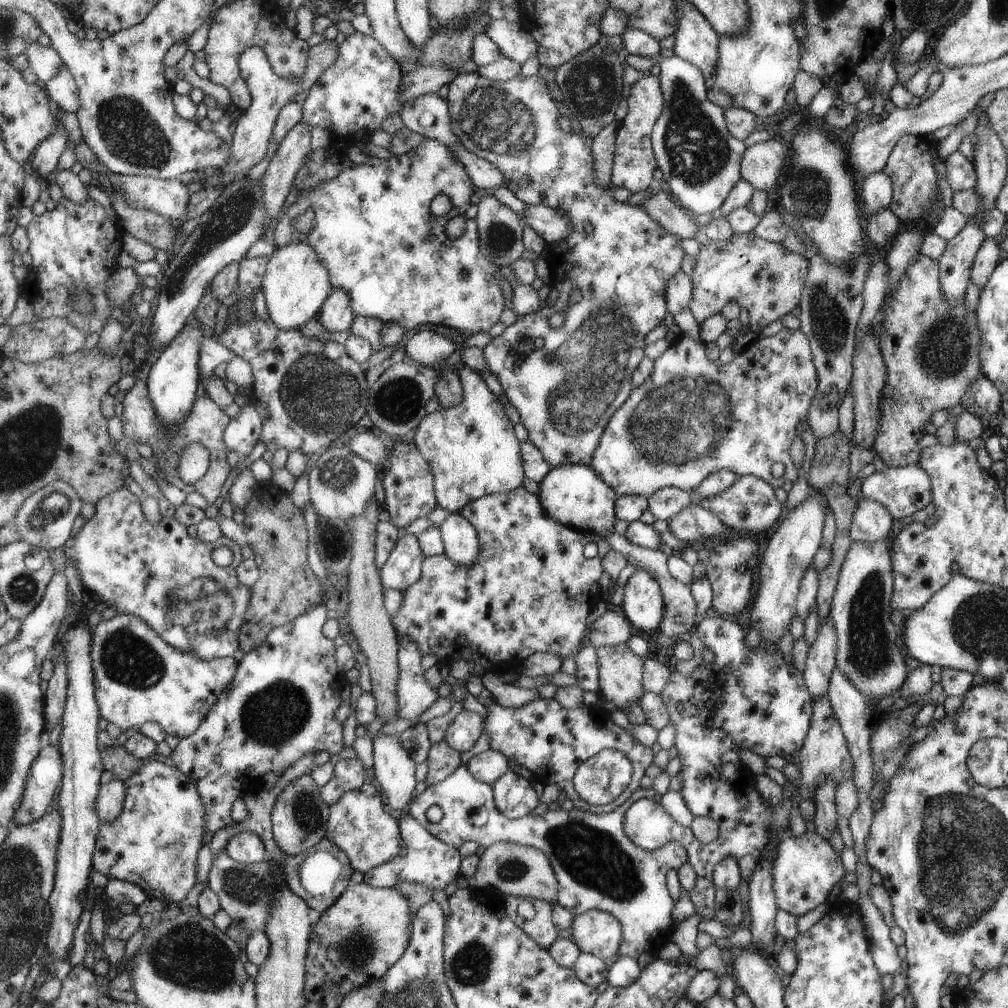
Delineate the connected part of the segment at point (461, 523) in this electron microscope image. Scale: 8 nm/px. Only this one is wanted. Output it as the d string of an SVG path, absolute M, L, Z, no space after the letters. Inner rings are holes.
M448 513L438 525L443 539L444 554L456 565L471 566L478 551L478 538L472 524L461 514Z

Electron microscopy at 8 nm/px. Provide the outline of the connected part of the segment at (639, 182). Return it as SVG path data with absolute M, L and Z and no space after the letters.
M643 74L630 86L626 97L627 113L620 121L614 138L614 157L610 174L610 184L613 187L623 186L629 192L635 193L649 186L649 181L652 179L651 173L657 167L657 158L654 156L650 134L662 110L663 97L659 83L658 77Z

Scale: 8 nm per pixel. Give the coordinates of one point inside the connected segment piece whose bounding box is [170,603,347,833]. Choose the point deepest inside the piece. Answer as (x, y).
(279, 706)

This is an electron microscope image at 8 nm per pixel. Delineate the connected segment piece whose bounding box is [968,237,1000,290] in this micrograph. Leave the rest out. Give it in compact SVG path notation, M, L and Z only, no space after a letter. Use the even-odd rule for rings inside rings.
M985 237L981 246L976 250L968 282L975 284L979 290L985 286L989 275L1000 262L999 249L998 242L993 237Z

